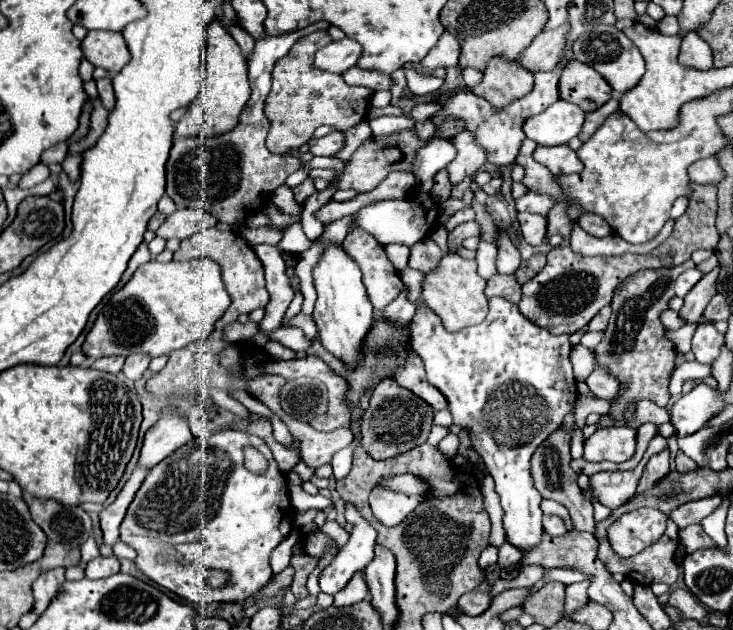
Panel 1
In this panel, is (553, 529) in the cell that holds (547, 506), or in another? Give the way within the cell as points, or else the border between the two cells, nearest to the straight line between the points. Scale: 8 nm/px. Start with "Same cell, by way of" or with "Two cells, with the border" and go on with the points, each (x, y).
Two cells, with the border (544, 515), (560, 516), (564, 520), (566, 531)

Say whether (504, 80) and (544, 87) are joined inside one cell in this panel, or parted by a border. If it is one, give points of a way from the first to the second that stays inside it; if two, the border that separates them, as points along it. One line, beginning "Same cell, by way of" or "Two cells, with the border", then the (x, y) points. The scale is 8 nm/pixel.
Two cells, with the border (465, 90), (485, 98), (494, 107), (502, 108), (509, 105), (509, 102), (521, 99), (529, 92), (532, 92), (534, 84), (533, 73)

